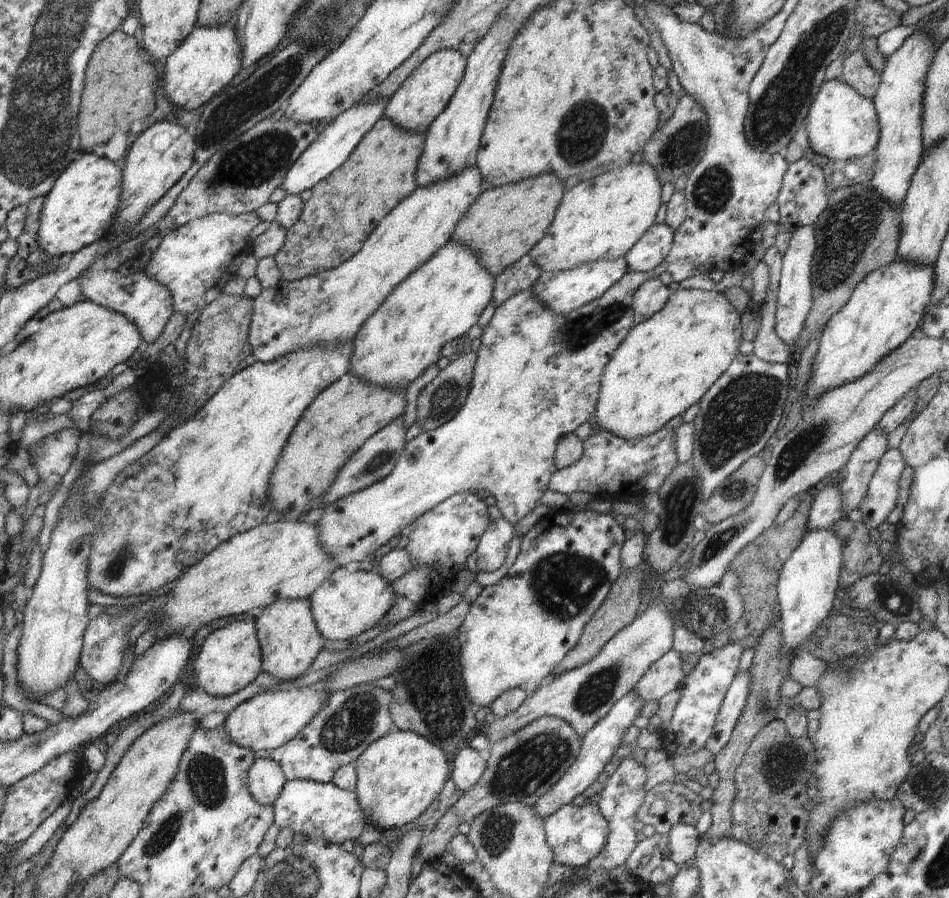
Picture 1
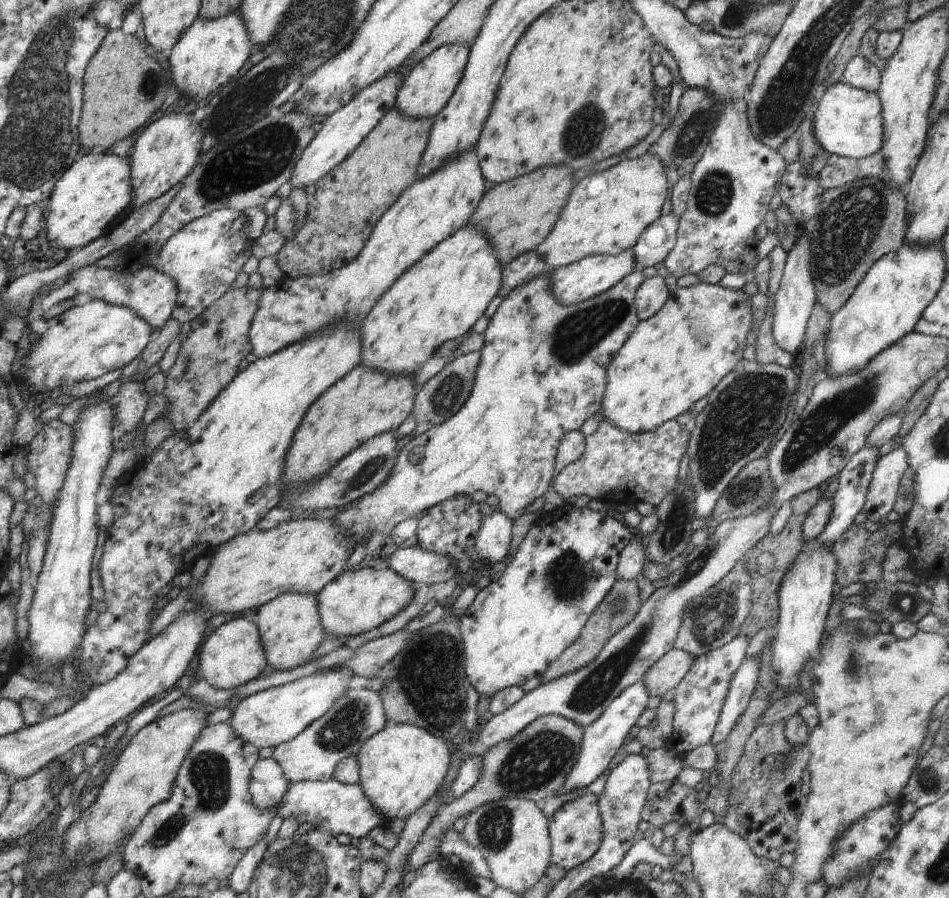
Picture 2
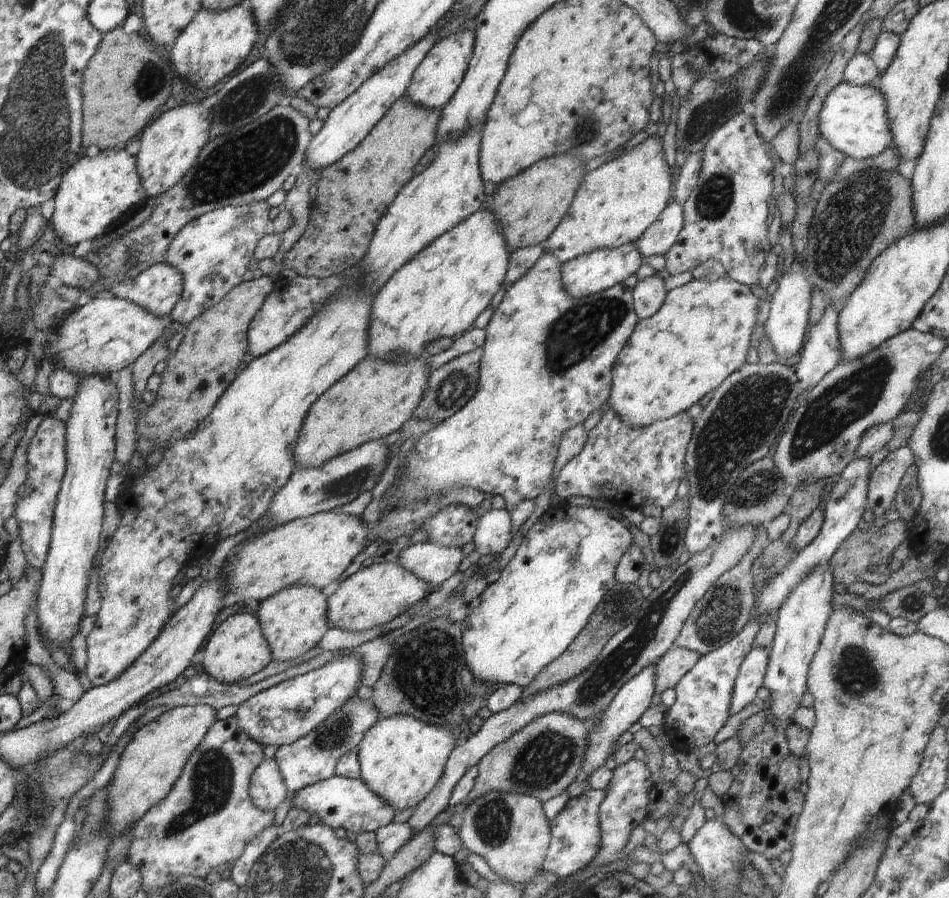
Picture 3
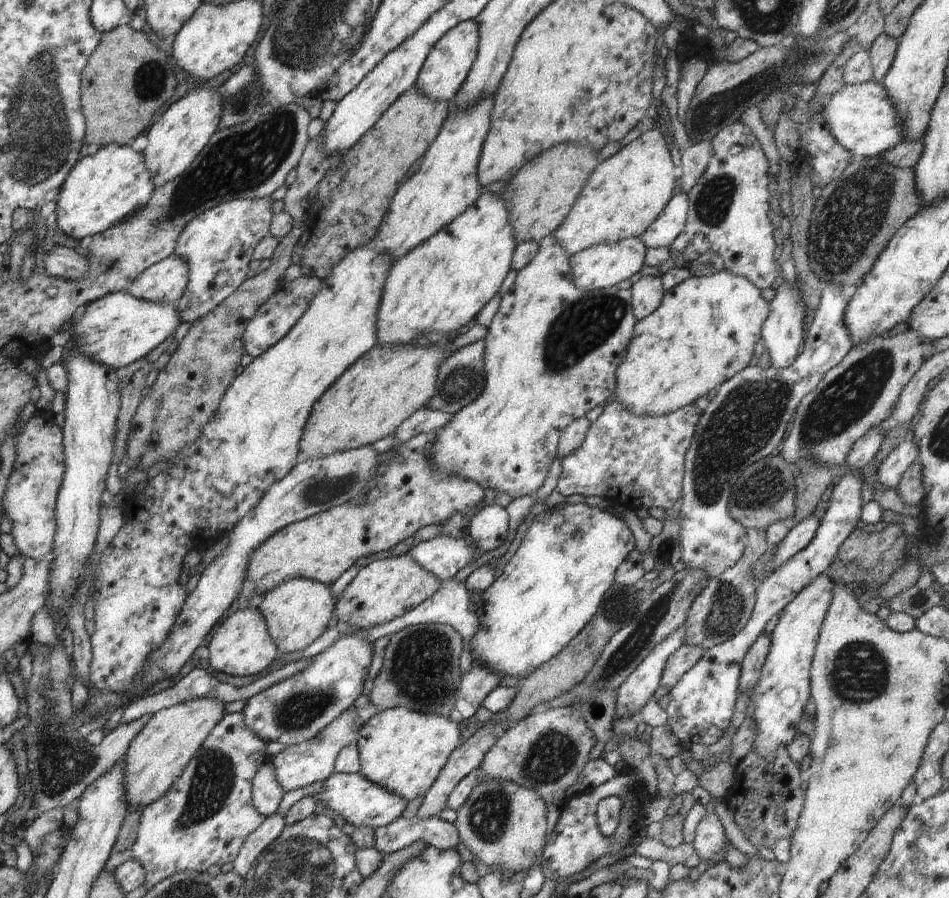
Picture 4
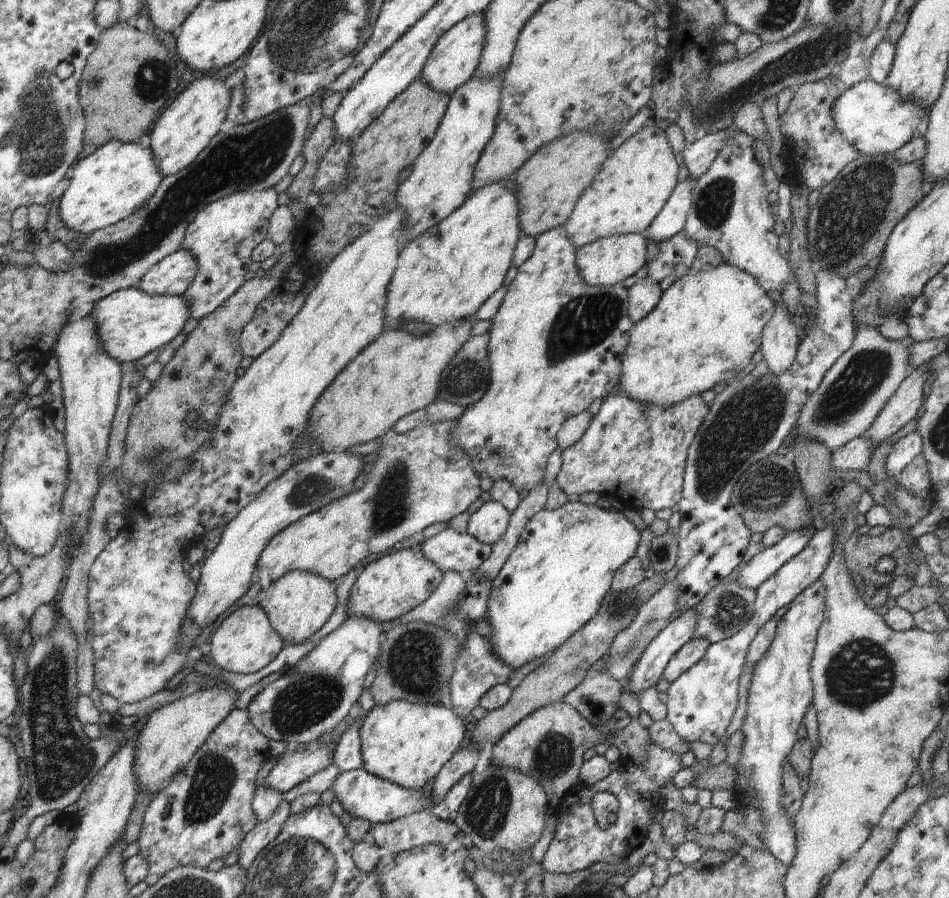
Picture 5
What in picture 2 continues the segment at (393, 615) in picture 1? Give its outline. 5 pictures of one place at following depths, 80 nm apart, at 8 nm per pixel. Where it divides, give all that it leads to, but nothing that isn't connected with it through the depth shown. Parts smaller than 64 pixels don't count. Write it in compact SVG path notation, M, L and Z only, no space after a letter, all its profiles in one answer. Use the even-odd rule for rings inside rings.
M469 495L453 496L428 509L418 520L416 546L429 553L449 556L466 565L469 563L470 554L474 551L475 540L482 526L483 517L481 503L474 502Z

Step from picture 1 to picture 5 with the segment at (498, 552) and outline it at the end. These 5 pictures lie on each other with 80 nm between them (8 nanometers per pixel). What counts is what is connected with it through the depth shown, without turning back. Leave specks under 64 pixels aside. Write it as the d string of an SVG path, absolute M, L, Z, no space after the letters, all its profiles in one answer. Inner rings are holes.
M490 500L470 516L467 532L482 544L492 546L503 537L510 519L511 512L500 501Z

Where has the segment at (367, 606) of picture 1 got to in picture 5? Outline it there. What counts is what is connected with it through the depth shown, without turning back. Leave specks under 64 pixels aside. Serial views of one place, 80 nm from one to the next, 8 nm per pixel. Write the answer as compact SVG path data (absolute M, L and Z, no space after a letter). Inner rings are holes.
M417 548L403 549L388 554L364 567L349 592L346 614L366 617L377 623L395 621L422 604L438 588L442 572Z

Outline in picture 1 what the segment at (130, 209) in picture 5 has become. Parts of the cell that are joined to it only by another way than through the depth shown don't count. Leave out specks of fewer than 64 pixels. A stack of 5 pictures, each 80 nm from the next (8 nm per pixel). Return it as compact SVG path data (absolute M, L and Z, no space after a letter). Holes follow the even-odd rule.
M83 152L78 160L73 160L65 168L65 171L55 180L50 192L45 196L39 216L39 229L36 232L36 242L41 252L53 261L55 257L62 255L75 255L93 242L104 239L118 208L120 191L121 165L100 158L92 152Z

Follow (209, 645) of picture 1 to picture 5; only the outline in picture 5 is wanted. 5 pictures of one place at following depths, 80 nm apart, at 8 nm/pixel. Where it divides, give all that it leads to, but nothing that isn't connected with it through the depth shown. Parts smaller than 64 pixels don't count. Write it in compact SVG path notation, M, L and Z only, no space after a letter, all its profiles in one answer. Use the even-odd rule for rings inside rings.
M246 605L232 612L211 635L211 655L218 667L238 674L254 674L268 666L284 644L280 635L272 628L269 618L261 605Z

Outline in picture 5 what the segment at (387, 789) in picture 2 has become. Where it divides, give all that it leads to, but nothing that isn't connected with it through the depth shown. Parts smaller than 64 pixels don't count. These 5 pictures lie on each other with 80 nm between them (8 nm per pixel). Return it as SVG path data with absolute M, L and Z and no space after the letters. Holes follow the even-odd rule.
M392 701L384 706L374 705L367 714L362 728L359 729L361 740L362 767L366 772L382 780L397 784L409 791L420 791L422 786L432 782L440 769L452 758L464 740L465 727L463 718L453 709L444 705L414 704L408 701Z

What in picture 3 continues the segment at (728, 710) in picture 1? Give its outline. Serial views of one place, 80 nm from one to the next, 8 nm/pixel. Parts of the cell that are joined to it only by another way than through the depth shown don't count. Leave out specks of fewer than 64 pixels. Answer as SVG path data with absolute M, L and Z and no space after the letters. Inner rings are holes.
M753 648L744 657L733 686L730 716L742 712L748 704L757 701L756 692L763 685L768 659L769 653L766 648Z

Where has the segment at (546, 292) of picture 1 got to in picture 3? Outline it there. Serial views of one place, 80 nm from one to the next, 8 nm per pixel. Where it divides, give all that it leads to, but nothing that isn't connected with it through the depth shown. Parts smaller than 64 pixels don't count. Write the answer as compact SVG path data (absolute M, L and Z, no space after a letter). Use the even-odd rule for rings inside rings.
M626 243L617 249L598 249L565 262L561 266L561 283L572 298L588 300L588 297L597 292L609 289L630 275L635 275L641 264L642 257L635 243Z

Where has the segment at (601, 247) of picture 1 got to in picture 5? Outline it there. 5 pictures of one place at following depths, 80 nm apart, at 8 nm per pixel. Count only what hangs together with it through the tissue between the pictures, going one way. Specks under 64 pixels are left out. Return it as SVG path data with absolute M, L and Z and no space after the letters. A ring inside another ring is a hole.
M649 122L608 155L563 224L565 235L577 249L604 237L628 233L642 235L678 184L679 165L680 160L666 138L664 124Z

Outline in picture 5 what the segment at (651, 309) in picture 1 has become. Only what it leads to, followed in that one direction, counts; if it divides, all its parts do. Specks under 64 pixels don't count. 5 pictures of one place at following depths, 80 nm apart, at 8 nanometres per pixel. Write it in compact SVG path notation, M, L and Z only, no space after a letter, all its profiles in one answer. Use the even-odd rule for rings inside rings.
M646 276L628 288L628 292L628 314L631 321L636 324L656 308L663 290L660 289L659 283Z

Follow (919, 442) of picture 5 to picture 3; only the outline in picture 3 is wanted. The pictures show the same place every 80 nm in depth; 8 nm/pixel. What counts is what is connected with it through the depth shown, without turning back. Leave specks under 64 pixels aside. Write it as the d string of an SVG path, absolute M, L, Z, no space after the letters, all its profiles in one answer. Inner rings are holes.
M907 446L899 447L890 451L874 469L867 490L867 506L872 511L874 520L893 508L900 481L913 462L912 451Z

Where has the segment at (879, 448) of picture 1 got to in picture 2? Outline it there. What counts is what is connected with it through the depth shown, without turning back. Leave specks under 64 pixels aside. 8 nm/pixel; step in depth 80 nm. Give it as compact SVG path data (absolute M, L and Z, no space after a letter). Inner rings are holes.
M864 445L850 460L848 464L839 472L838 488L832 498L831 517L829 518L826 528L819 536L819 543L823 547L830 547L843 536L844 532L852 526L854 518L865 505L866 495L872 475L875 472L875 466L879 460L878 449L870 445Z

